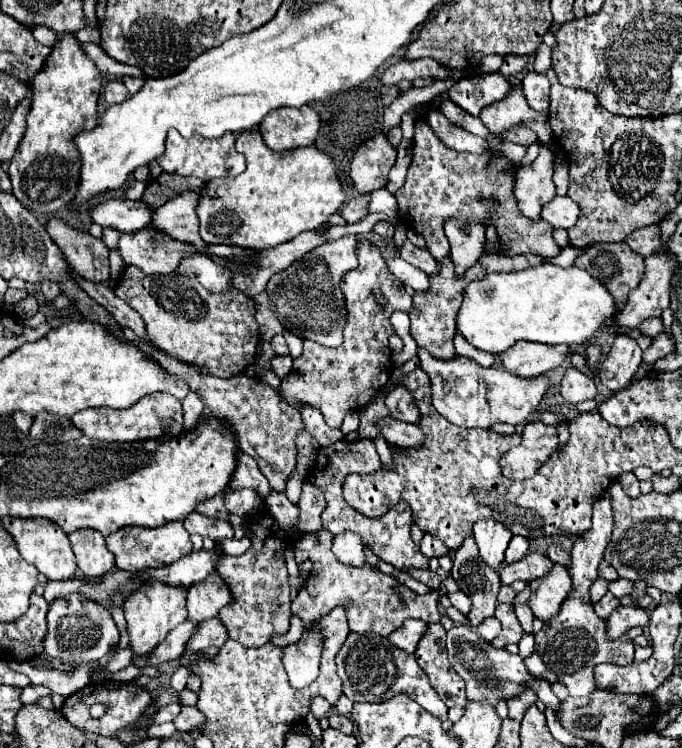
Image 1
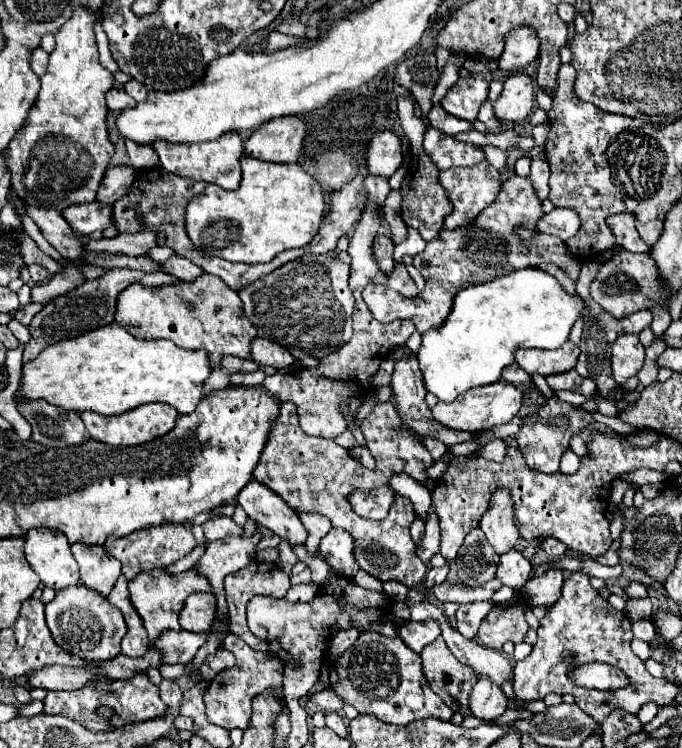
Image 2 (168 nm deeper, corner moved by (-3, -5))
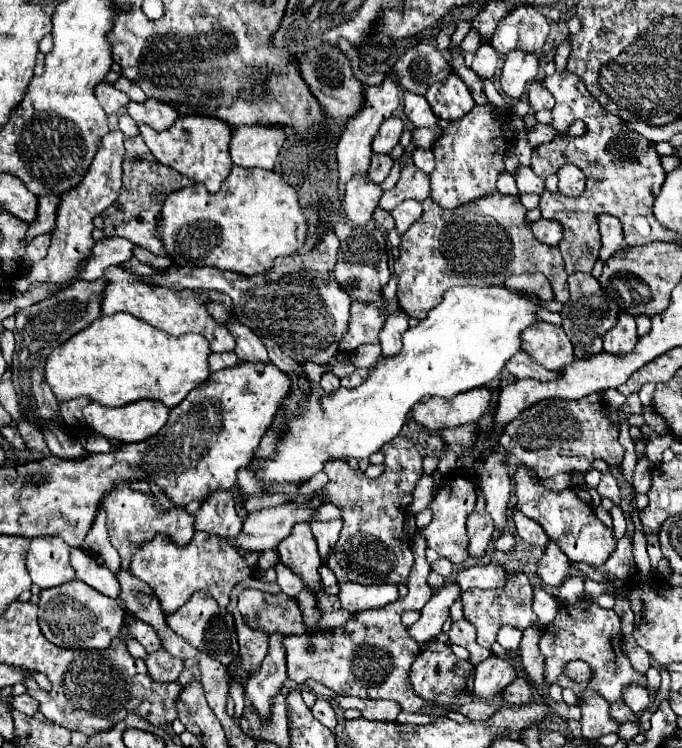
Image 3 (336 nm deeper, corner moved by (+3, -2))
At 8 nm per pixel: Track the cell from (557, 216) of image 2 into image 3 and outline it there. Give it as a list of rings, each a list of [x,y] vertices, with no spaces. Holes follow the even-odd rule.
[[[540,218],[532,224],[532,232],[540,242],[550,244],[550,246],[556,246],[562,240],[562,228],[560,224],[556,224],[556,220]]]

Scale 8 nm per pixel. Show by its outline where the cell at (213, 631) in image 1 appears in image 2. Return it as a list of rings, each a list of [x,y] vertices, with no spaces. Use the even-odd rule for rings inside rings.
[[[162,631],[152,647],[160,653],[162,663],[184,663],[188,665],[196,651],[206,643],[208,633],[190,633],[190,631]]]

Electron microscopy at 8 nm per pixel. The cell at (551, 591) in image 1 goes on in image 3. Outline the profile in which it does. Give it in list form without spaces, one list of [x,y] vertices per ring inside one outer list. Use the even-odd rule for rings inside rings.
[[[550,542],[548,548],[544,550],[544,556],[536,564],[536,574],[544,586],[558,588],[568,574],[568,566],[570,560],[566,558],[566,554],[554,542]]]

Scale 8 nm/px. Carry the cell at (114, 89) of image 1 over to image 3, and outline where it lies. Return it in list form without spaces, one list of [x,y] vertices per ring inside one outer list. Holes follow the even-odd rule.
[[[100,82],[100,84],[96,86],[96,98],[98,98],[98,102],[100,102],[100,106],[104,108],[106,114],[120,112],[120,110],[130,102],[124,92],[116,90],[116,88],[114,88],[112,84],[108,84],[108,82]]]

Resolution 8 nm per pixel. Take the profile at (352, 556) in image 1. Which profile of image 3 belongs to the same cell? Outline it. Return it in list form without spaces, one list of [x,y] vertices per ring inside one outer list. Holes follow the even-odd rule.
[[[332,520],[332,522],[312,522],[312,534],[316,538],[318,544],[318,552],[322,562],[328,558],[328,552],[332,552],[332,548],[336,548],[338,536],[340,536],[340,528],[342,528],[342,520]]]

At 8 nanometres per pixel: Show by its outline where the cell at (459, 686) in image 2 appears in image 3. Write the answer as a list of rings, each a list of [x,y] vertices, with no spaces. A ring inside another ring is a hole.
[[[434,640],[432,644],[424,646],[422,652],[416,656],[410,668],[410,682],[418,696],[432,700],[436,704],[468,704],[472,702],[472,672],[474,666],[468,660],[460,660],[454,656],[450,646]]]

